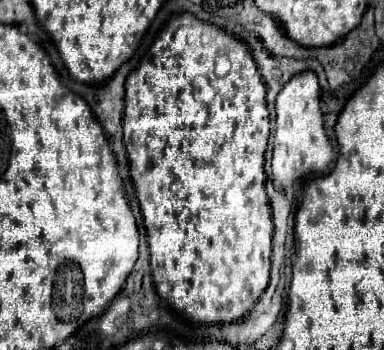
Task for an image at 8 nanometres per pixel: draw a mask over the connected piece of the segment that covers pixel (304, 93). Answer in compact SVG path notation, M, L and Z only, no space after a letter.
M313 70L293 76L277 94L275 100L275 136L273 136L273 182L277 188L291 186L307 172L323 172L333 160L333 146L323 128L321 112L321 86Z

